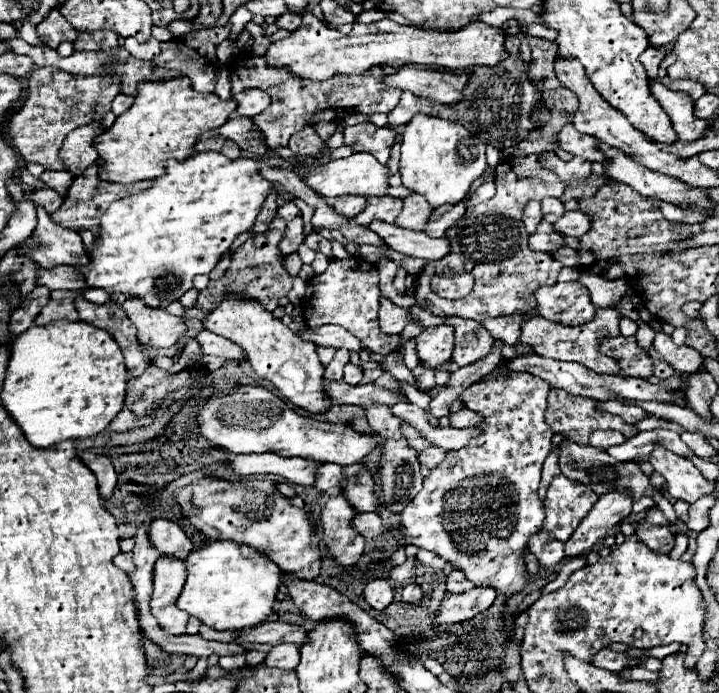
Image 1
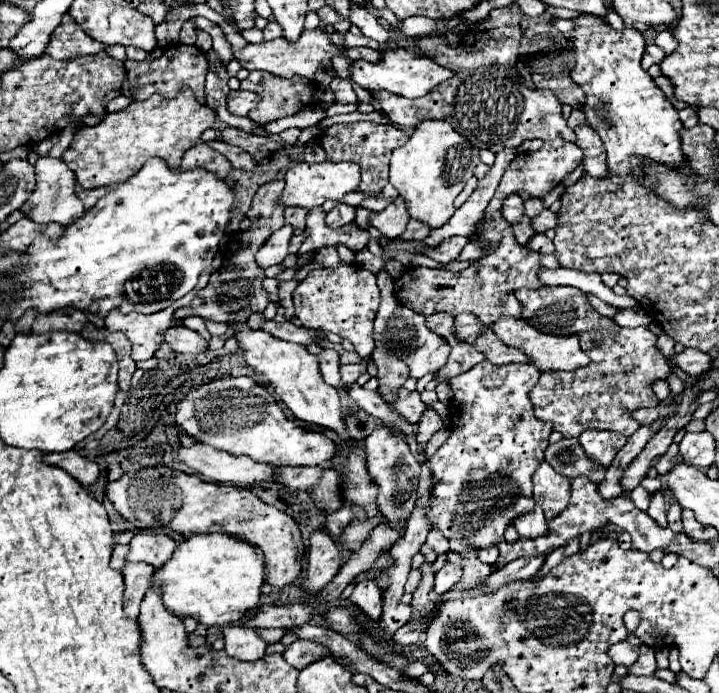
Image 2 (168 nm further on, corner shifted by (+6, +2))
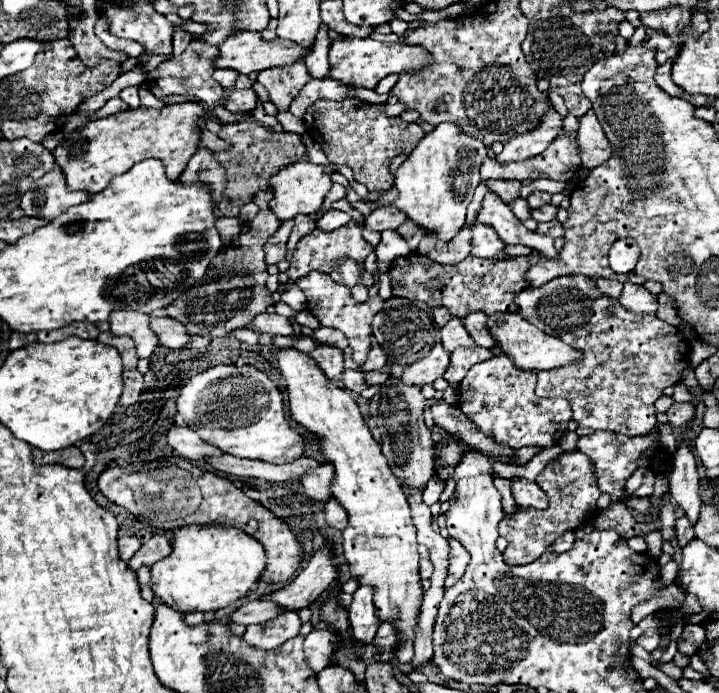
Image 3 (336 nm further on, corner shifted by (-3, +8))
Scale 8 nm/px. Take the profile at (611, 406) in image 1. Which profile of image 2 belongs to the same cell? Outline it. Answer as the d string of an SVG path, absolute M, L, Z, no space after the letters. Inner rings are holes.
M641 407L641 409L635 409L631 415L633 415L633 419L639 421L641 425L651 425L653 421L659 419L659 411L657 411L655 407L651 407L651 409L649 409L649 407L647 407L647 409Z

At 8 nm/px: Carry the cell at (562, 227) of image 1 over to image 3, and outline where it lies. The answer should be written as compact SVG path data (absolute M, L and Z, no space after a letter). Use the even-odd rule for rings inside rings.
M550 203L548 205L542 205L538 209L532 209L532 217L540 223L540 221L552 221L556 217L556 207L552 207Z

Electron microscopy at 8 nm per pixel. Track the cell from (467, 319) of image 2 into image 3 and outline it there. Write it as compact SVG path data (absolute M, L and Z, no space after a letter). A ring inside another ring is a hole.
M452 317L440 329L440 333L442 333L442 345L444 345L444 349L448 349L448 353L452 353L458 347L474 347L474 339L468 337L468 333L462 325L462 319L458 319L458 317Z

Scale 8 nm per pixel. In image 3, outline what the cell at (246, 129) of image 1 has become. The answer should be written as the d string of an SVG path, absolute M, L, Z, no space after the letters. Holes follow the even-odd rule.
M246 119L246 121L238 121L238 123L226 123L226 125L222 125L218 137L230 143L230 149L214 153L218 163L224 165L226 173L228 173L228 185L226 185L224 197L218 205L220 215L226 215L226 217L238 217L240 207L244 203L252 201L256 191L268 189L268 179L272 175L276 175L280 169L300 161L304 157L304 151L306 151L302 141L300 141L300 135L276 133L272 129L262 127L254 119Z

